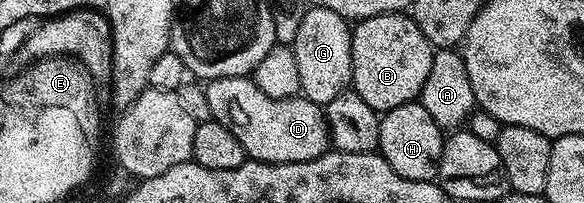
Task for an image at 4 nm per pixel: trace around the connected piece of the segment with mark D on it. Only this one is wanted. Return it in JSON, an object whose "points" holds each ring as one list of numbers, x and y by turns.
{"points":[[249,77,212,78,205,83,208,108,213,121,224,124,244,148,247,159,255,162,307,162,316,160,331,149,330,130,326,127,323,107,301,96,273,98,264,92]]}

